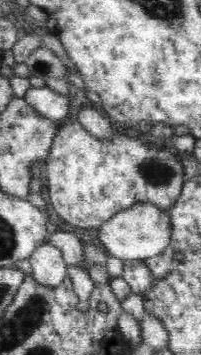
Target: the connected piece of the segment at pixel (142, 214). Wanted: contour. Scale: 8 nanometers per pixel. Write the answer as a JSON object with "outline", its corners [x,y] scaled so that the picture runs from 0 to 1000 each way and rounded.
{"outline":[[[721,566],[592,594],[537,625],[488,642],[488,679],[537,718],[632,732],[726,732],[826,704],[826,693],[851,682],[856,617],[851,600],[826,589],[796,589],[791,577]]]}

